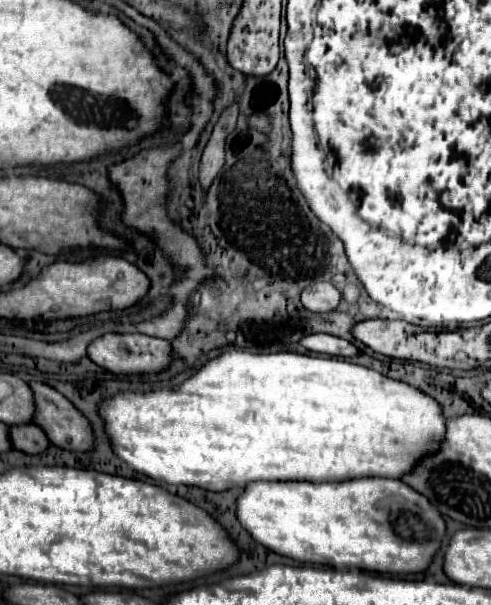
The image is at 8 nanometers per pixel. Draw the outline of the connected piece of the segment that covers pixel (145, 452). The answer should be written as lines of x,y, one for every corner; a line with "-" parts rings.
228,351
218,359
208,361
194,377
184,381
172,389
156,389
150,393
118,393
108,399
100,407
100,415
106,421
106,433
112,439
116,455
126,461
136,471
166,481
170,485
190,485
202,487
206,491
228,491
232,487
246,487
250,481
350,481
350,477
398,477
402,473
410,473
414,465
418,465
418,457
426,457
426,453
434,453
438,445
442,445
442,437
446,433
446,417
438,401
420,389
384,377
382,373
348,363
338,357
312,357
300,353
270,353
270,355
252,355
244,351

